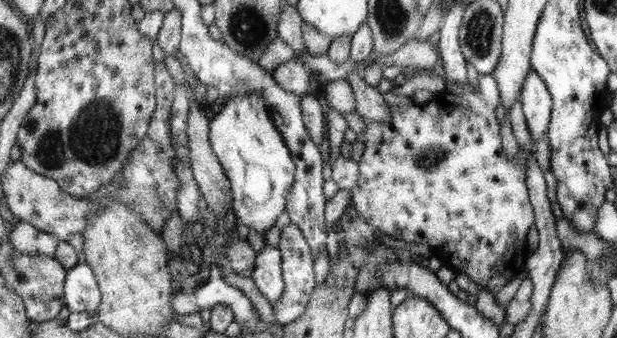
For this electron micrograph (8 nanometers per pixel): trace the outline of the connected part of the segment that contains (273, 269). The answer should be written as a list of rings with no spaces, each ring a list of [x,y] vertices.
[[[265,246],[256,255],[252,279],[260,289],[263,297],[272,306],[281,299],[285,284],[282,278],[281,252],[278,247]]]

